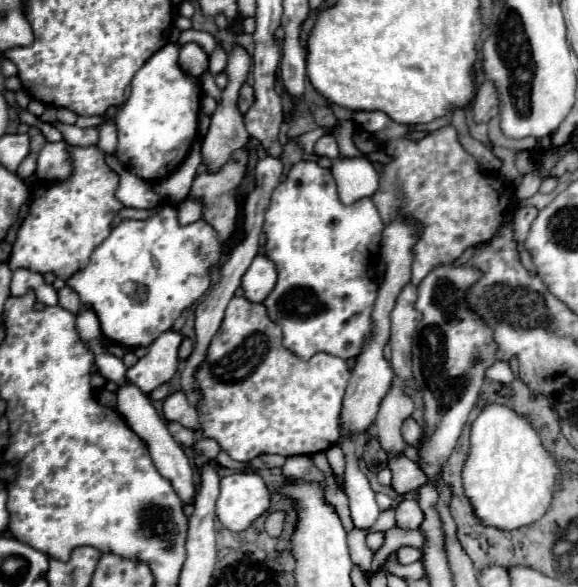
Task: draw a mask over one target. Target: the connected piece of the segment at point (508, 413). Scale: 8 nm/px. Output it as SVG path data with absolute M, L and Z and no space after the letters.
M489 405L471 427L471 451L463 469L465 493L485 525L517 529L537 521L551 505L559 469L531 423L505 405Z

